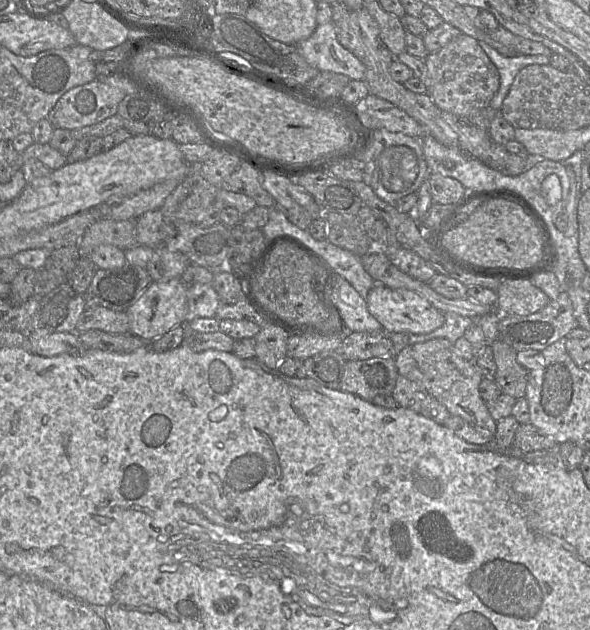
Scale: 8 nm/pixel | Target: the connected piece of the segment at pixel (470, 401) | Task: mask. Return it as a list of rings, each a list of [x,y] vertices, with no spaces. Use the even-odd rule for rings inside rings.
[[[434,338],[426,342],[405,347],[395,356],[395,366],[401,375],[421,387],[439,401],[452,416],[458,416],[476,429],[484,429],[494,435],[497,421],[489,413],[487,404],[479,394],[483,375],[473,361],[459,357],[453,343],[445,338]]]

